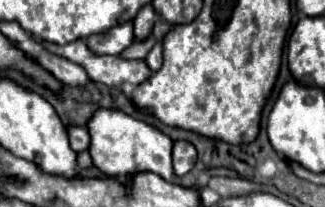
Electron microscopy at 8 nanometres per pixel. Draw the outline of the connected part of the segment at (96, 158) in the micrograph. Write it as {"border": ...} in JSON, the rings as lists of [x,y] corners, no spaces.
{"border":[[[97,110],[89,120],[89,134],[91,134],[91,148],[89,154],[93,164],[107,176],[117,178],[121,184],[127,184],[127,176],[137,172],[153,172],[165,180],[173,178],[171,166],[171,148],[173,140],[159,132],[157,128],[135,120],[121,110]]]}

